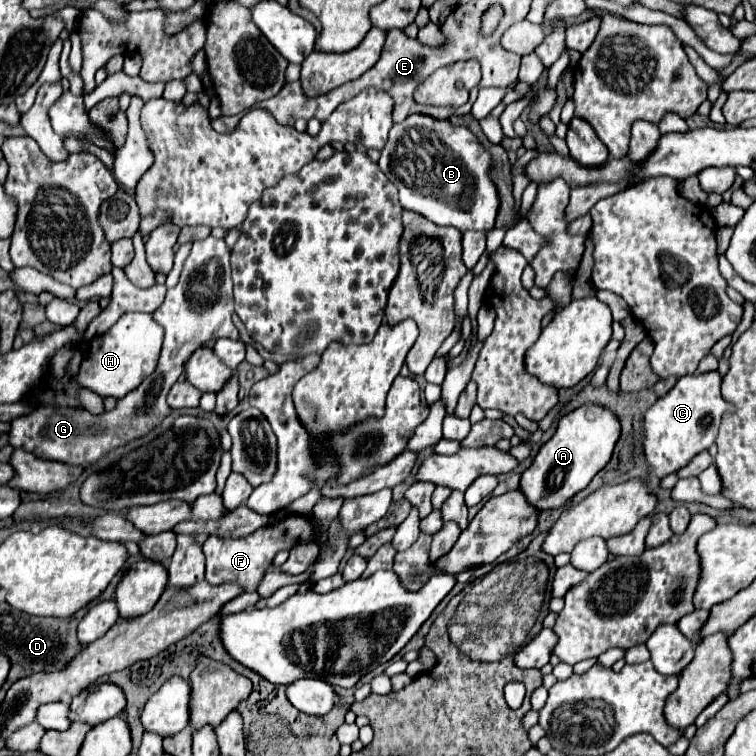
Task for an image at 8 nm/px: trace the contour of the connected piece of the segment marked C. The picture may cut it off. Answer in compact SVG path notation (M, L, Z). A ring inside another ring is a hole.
M693 373L677 379L675 387L657 399L645 413L645 441L643 451L649 463L649 475L663 479L669 473L685 467L697 453L709 449L719 433L721 415L731 411L731 403L721 395L721 373Z

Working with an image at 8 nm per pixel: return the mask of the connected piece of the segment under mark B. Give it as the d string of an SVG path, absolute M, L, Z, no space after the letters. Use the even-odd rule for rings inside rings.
M413 113L405 123L393 125L377 165L399 189L399 203L403 209L413 209L437 225L453 225L461 231L493 229L499 197L489 179L491 155L479 145L469 129L457 127L447 119ZM409 135L429 135L431 147L417 147L415 137Z

